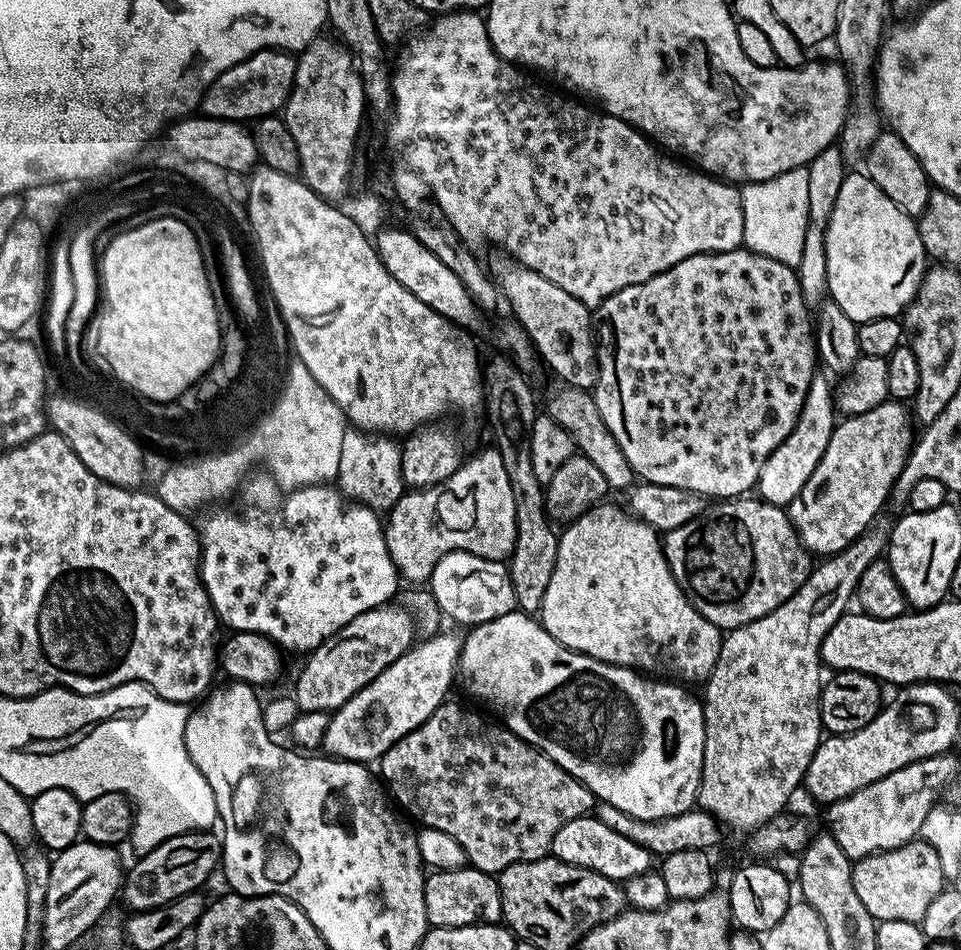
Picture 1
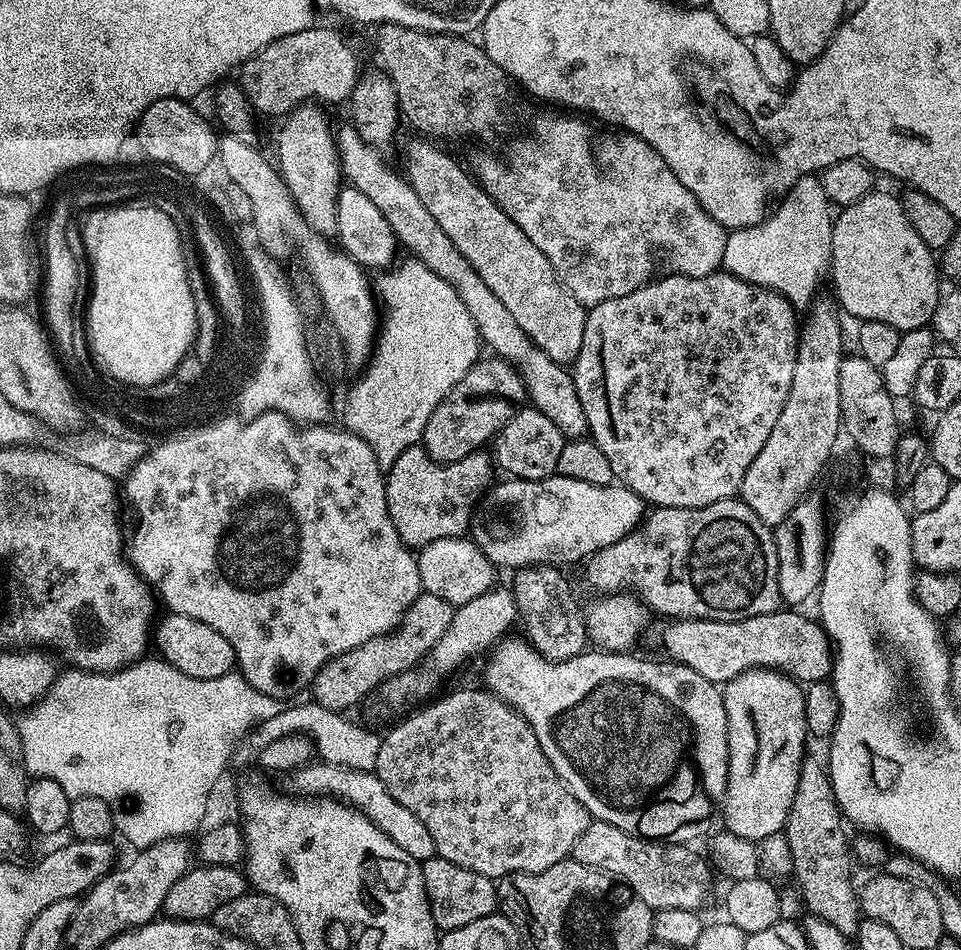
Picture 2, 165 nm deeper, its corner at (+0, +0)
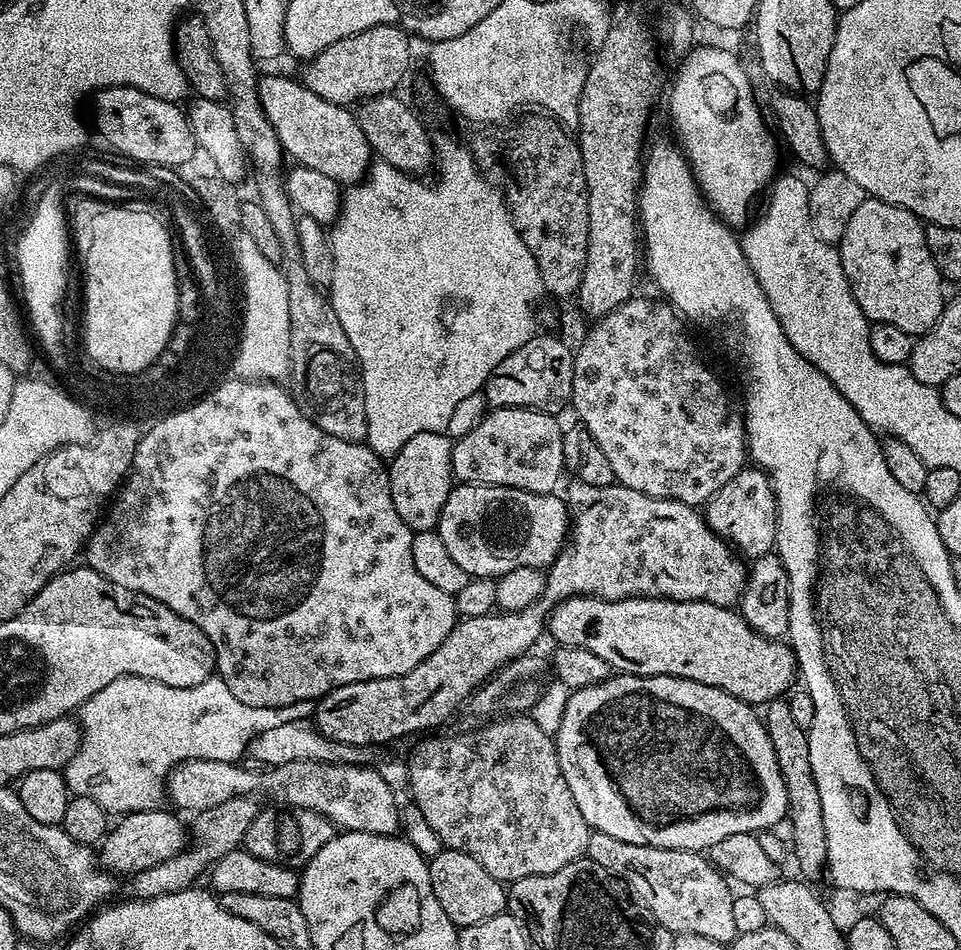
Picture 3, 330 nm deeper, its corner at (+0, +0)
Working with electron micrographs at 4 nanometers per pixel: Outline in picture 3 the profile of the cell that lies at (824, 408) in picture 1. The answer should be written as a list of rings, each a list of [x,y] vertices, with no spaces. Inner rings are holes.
[[[745,466],[741,472],[734,474],[734,478],[730,478],[730,482],[718,490],[718,494],[708,499],[702,515],[723,540],[745,557],[755,558],[775,549],[776,495],[772,481],[763,468]]]

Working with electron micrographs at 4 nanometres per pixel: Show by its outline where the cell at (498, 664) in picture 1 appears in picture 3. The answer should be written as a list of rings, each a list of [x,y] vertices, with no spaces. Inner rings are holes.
[[[629,672],[609,675],[607,680],[585,688],[577,688],[569,695],[564,717],[554,733],[554,739],[566,786],[570,786],[570,794],[574,794],[574,802],[578,802],[578,810],[582,810],[582,818],[586,818],[589,829],[605,832],[622,842],[703,853],[716,842],[729,838],[732,834],[767,832],[775,829],[776,823],[779,820],[783,821],[788,814],[786,782],[778,758],[774,754],[774,746],[768,737],[768,729],[765,728],[757,709],[744,700],[734,698],[702,682],[677,676],[635,676]]]

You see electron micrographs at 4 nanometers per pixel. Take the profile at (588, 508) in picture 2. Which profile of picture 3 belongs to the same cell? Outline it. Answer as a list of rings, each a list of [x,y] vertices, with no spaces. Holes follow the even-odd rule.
[[[457,483],[442,506],[440,520],[435,526],[450,558],[466,570],[470,578],[499,578],[510,570],[519,568],[547,569],[556,561],[556,555],[564,549],[570,535],[570,513],[565,497],[547,492],[527,492],[510,486],[493,484]]]

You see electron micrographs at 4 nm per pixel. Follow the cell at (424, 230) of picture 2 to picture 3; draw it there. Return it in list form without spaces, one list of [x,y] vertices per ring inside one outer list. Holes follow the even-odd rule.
[[[265,76],[260,79],[260,101],[266,118],[270,118],[270,126],[274,126],[274,134],[278,134],[278,142],[284,147],[285,153],[292,156],[301,168],[318,170],[341,186],[359,184],[368,174],[368,165],[373,163],[374,153],[366,142],[366,134],[362,134],[362,126],[358,126],[355,115],[345,105],[326,102],[314,90],[310,90],[299,79],[291,80],[288,76]]]

